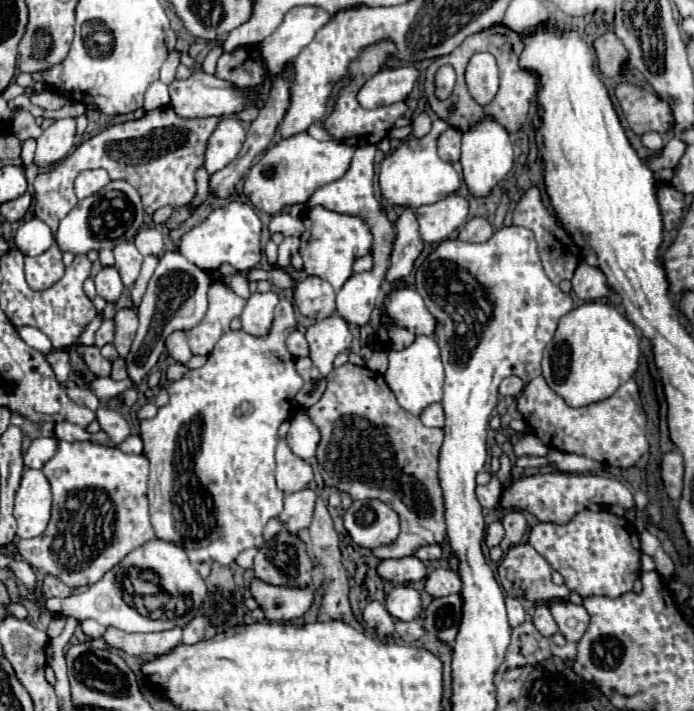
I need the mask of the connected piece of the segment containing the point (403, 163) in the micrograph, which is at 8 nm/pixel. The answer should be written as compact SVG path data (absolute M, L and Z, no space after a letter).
M438 118L433 121L430 134L426 134L424 138L408 138L406 142L402 142L400 148L396 148L382 160L378 172L378 186L386 202L404 208L418 208L424 204L434 204L458 190L460 186L458 172L450 162L440 160L436 154L436 140L448 127L447 122L442 122Z

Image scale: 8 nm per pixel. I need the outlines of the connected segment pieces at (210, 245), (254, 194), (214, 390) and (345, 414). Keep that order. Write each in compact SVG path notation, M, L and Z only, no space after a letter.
M230 202L228 206L212 210L202 224L188 230L180 238L178 252L184 258L188 258L188 262L196 264L200 270L206 270L206 272L218 270L220 264L224 262L230 262L238 272L246 272L254 268L262 258L260 234L262 234L262 222L256 210L242 202Z
M308 132L284 138L268 148L264 156L250 168L244 182L244 194L260 212L278 214L286 206L304 204L320 186L342 178L350 166L352 154L352 146L344 142L320 142Z
M280 300L276 306L276 318L272 324L272 330L266 338L254 338L250 334L246 334L244 330L238 332L226 332L218 344L214 346L214 350L208 356L206 366L190 370L188 374L184 374L180 380L164 380L162 388L168 392L170 402L164 408L158 408L158 414L150 420L142 420L140 422L140 438L144 442L144 454L150 460L150 480L148 480L148 500L150 500L150 518L152 518L152 526L156 532L156 538L162 538L166 542L178 544L186 550L188 558L192 560L192 564L200 564L204 560L214 560L220 564L230 564L234 562L234 558L246 550L246 548L260 548L264 544L262 540L262 530L266 526L266 522L274 516L278 516L282 512L282 502L284 502L284 492L278 490L276 480L274 480L274 470L276 470L276 462L274 462L274 450L276 450L276 434L278 434L278 426L280 422L292 418L298 410L298 404L294 400L296 392L302 388L302 378L298 376L296 368L294 368L294 356L286 350L286 336L294 330L296 326L296 316L294 316L294 306L288 300Z
M342 364L334 368L328 376L328 386L324 396L312 406L306 408L306 416L320 430L320 444L316 450L318 472L326 486L336 486L340 492L350 494L352 498L378 498L388 504L400 516L400 536L392 542L392 548L382 546L374 548L372 554L380 560L384 558L404 558L412 556L418 548L426 544L442 544L446 538L444 524L444 502L438 482L438 454L444 440L440 428L428 428L420 422L418 416L412 416L396 402L396 396L384 382L384 376L362 366Z

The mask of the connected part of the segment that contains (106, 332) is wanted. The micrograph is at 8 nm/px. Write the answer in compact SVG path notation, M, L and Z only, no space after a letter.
M104 320L102 326L96 332L96 346L102 348L104 344L110 344L114 340L114 322L112 320Z

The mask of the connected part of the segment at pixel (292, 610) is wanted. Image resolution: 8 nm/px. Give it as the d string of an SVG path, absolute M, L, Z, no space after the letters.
M258 578L252 580L250 590L266 620L294 620L302 616L314 600L310 588L280 588Z

